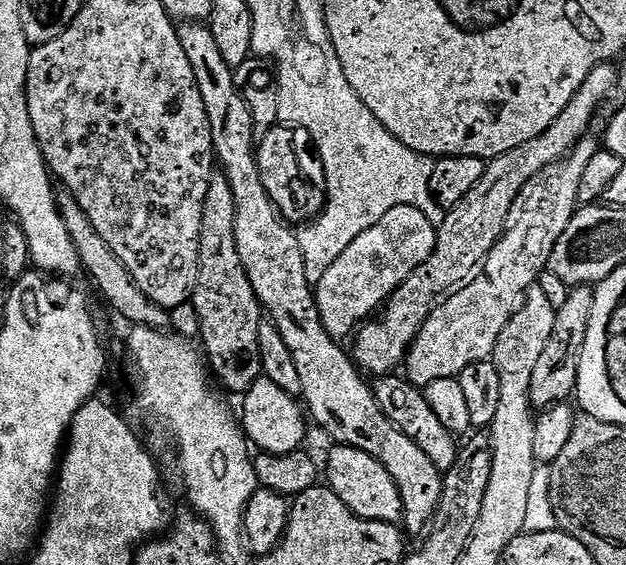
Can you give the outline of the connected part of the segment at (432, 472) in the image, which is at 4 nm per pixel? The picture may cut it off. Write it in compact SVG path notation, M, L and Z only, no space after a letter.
M199 22L181 25L179 31L190 68L194 68L194 80L198 80L198 92L202 92L202 104L206 104L212 149L219 165L220 162L224 165L222 172L234 191L238 260L242 260L242 268L246 268L261 311L267 321L273 322L278 332L282 332L282 340L286 348L290 348L290 356L294 356L298 376L302 376L303 405L311 421L313 418L333 438L333 443L358 448L358 452L374 456L374 460L390 472L404 504L403 529L409 535L423 535L442 500L444 474L410 436L403 434L381 412L375 389L363 382L365 379L349 351L343 350L340 347L343 345L326 332L318 312L314 285L306 278L298 233L293 223L280 215L262 185L262 172L258 172L256 163L258 139L252 113L236 81L234 68L226 64L214 40L214 32L207 24Z

